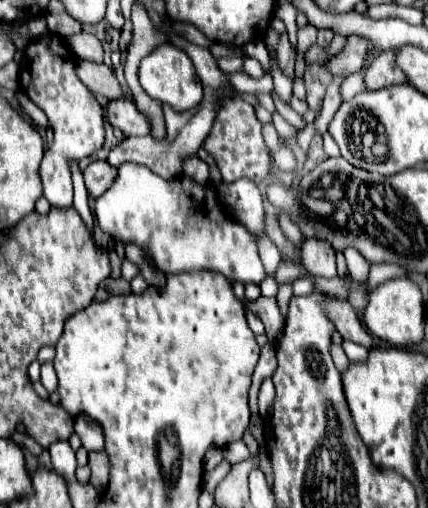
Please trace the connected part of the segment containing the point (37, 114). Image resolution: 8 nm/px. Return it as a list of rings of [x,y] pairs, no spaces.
[[[18,90],[16,94],[18,94],[18,100],[20,100],[20,104],[22,104],[24,112],[32,118],[32,122],[34,122],[34,124],[38,124],[38,126],[42,126],[42,128],[46,128],[46,126],[48,126],[48,120],[46,120],[46,116],[44,116],[44,112],[42,112],[38,106],[34,106],[34,104],[28,100],[28,96],[26,96],[26,94],[22,94],[20,90]]]

